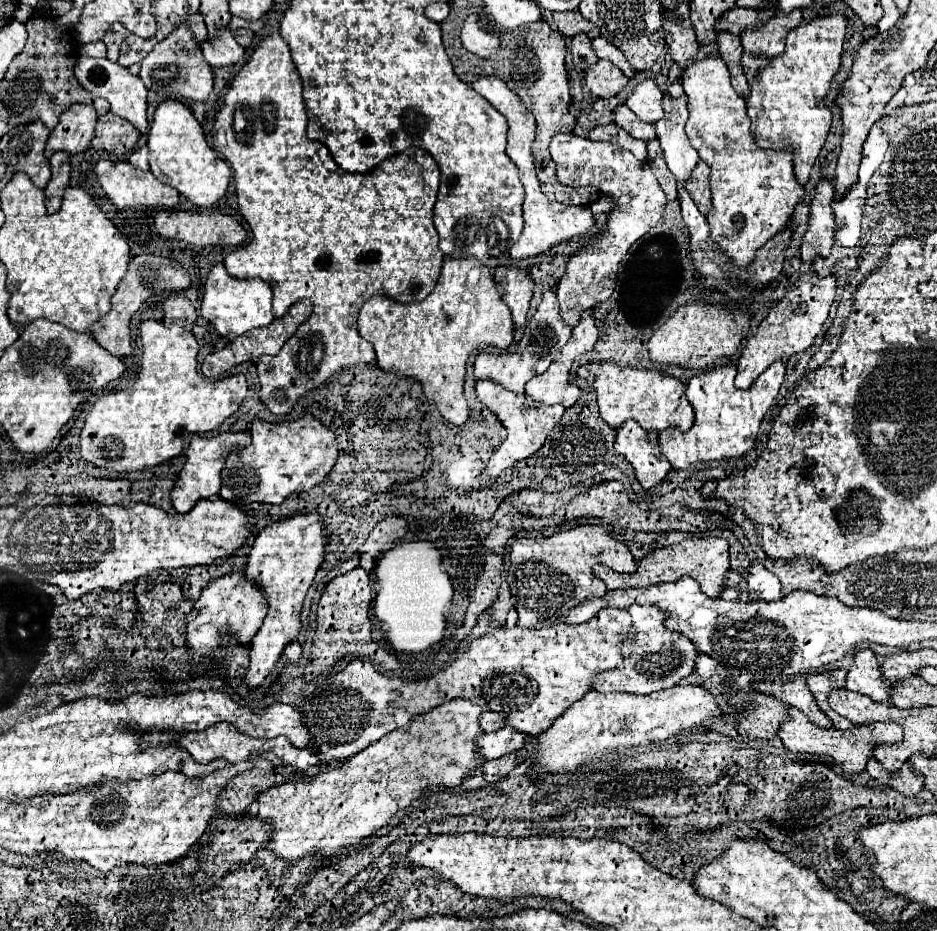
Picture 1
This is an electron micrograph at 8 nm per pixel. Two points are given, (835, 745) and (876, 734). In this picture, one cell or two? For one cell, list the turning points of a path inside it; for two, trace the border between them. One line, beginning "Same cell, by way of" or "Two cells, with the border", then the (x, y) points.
Same cell, by way of (850, 751)

